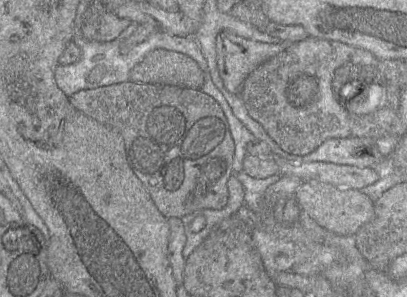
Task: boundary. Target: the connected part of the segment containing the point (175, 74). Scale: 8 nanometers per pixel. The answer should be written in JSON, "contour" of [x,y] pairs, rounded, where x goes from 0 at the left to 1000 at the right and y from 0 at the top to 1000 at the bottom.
{"contour":[[[388,162],[324,229],[317,273],[491,300],[504,259],[506,246],[469,192]]]}

